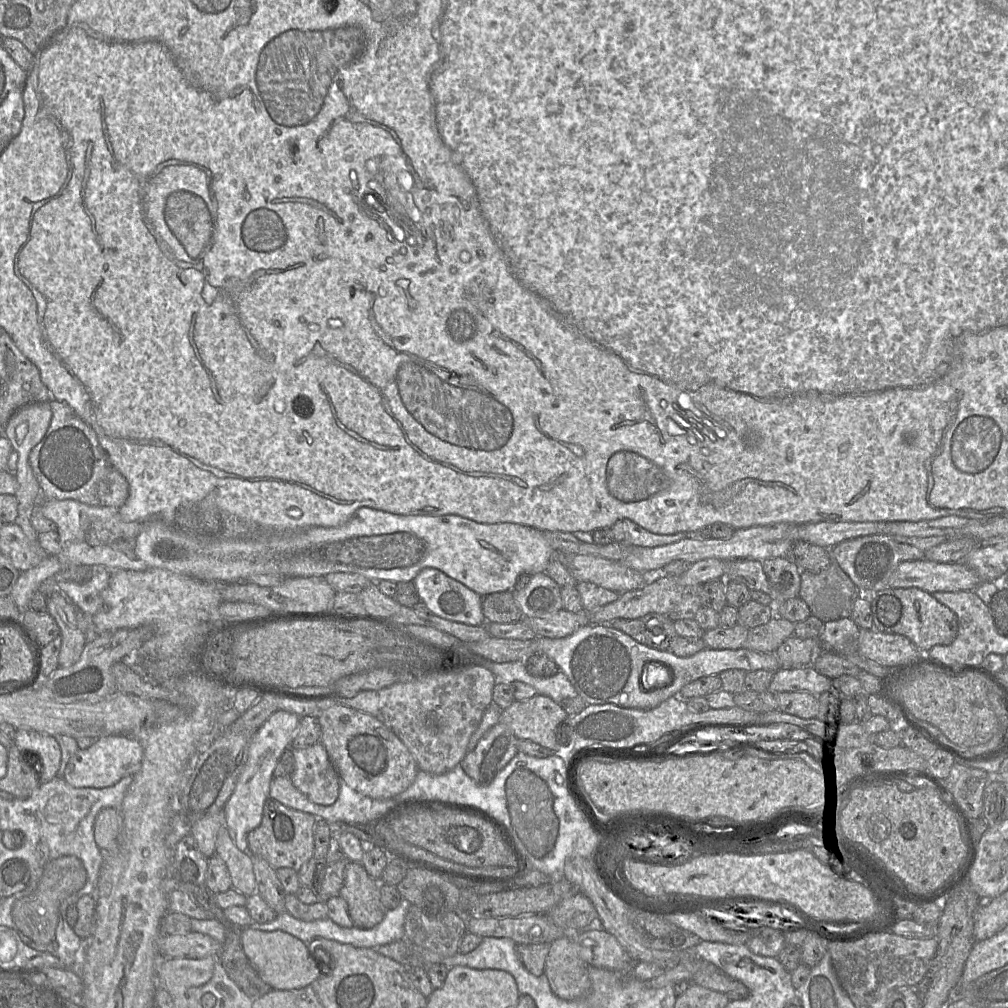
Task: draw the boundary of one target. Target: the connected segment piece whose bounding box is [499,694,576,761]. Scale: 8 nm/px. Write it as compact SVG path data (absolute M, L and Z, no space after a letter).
M536 694L535 696L514 701L502 710L500 723L505 724L518 739L530 740L554 751L554 755L566 761L576 750L572 748L572 732L566 725L568 714L550 697Z

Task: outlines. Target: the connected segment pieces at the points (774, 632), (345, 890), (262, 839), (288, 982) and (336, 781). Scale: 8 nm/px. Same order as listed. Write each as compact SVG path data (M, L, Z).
M775 615L766 624L749 629L744 648L774 653L775 650L793 635L795 624Z
M349 862L339 895L346 902L348 914L355 927L371 929L383 920L386 910L380 901L380 882L369 876L361 863Z
M268 798L263 806L260 825L247 835L248 853L259 857L277 870L291 868L299 871L302 865L314 858L314 834L317 818L307 812L299 811Z
M248 927L242 928L241 943L245 955L260 978L275 990L293 991L301 989L311 985L321 975L324 975L324 971L320 968L318 960L316 959L315 962L315 959L308 951L306 943L284 931L276 930L267 932Z
M321 742L302 749L291 748L294 770L289 775L293 785L311 802L329 806L339 795L340 776Z

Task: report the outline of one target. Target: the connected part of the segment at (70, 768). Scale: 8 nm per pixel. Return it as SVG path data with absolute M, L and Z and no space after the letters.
M111 735L96 739L87 749L76 751L69 759L63 779L75 788L105 788L125 776L133 776L141 767L143 748L130 735Z

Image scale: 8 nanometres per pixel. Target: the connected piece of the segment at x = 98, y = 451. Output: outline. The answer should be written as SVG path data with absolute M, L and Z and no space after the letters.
M51 400L52 418L43 439L31 450L29 463L46 500L76 500L119 509L129 496L125 477L116 470L93 429L65 402Z

